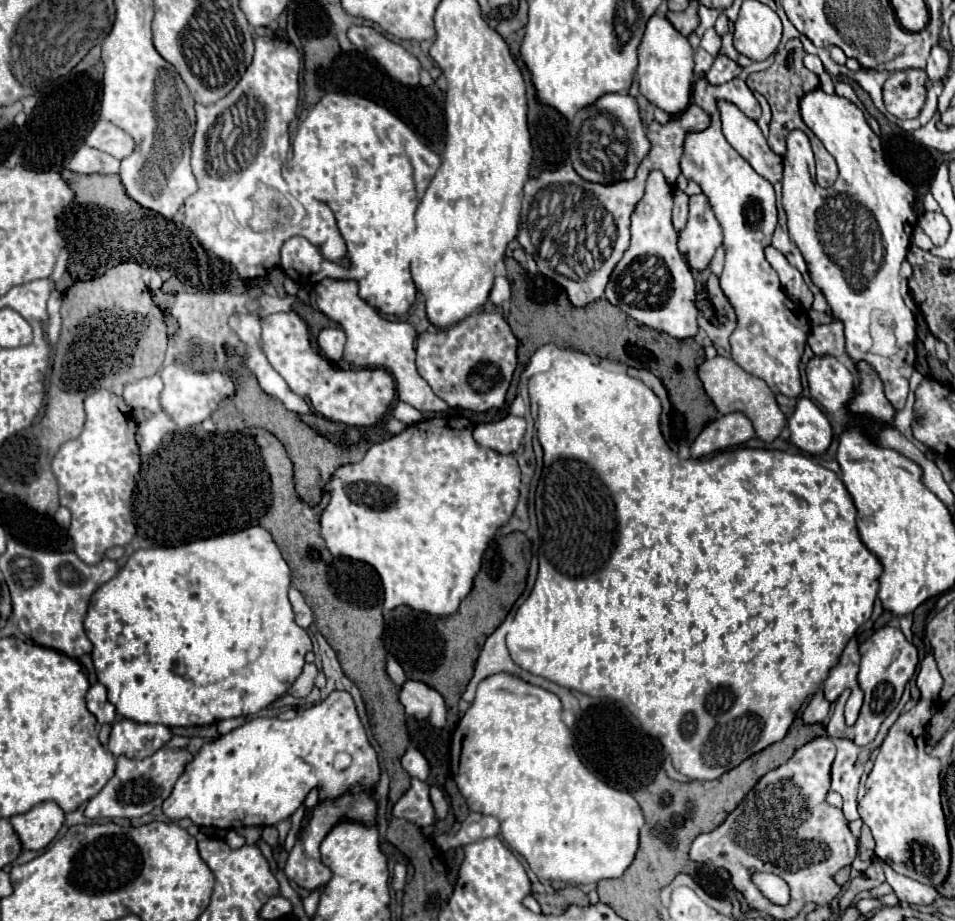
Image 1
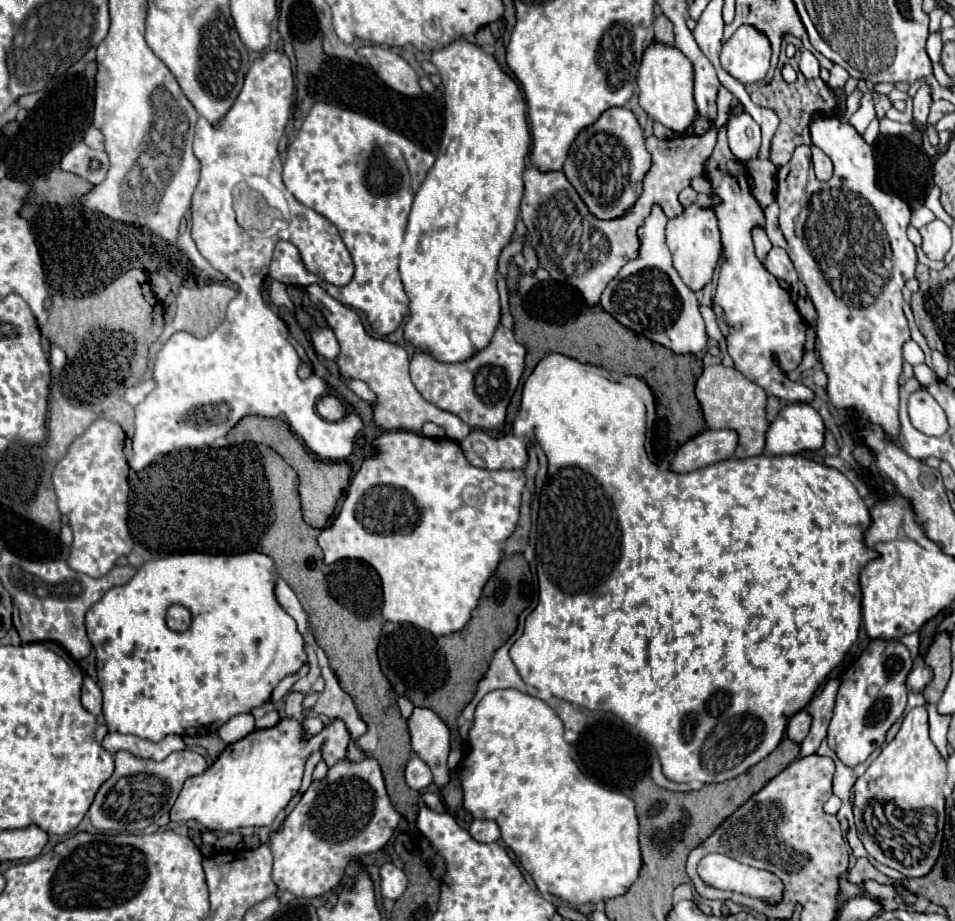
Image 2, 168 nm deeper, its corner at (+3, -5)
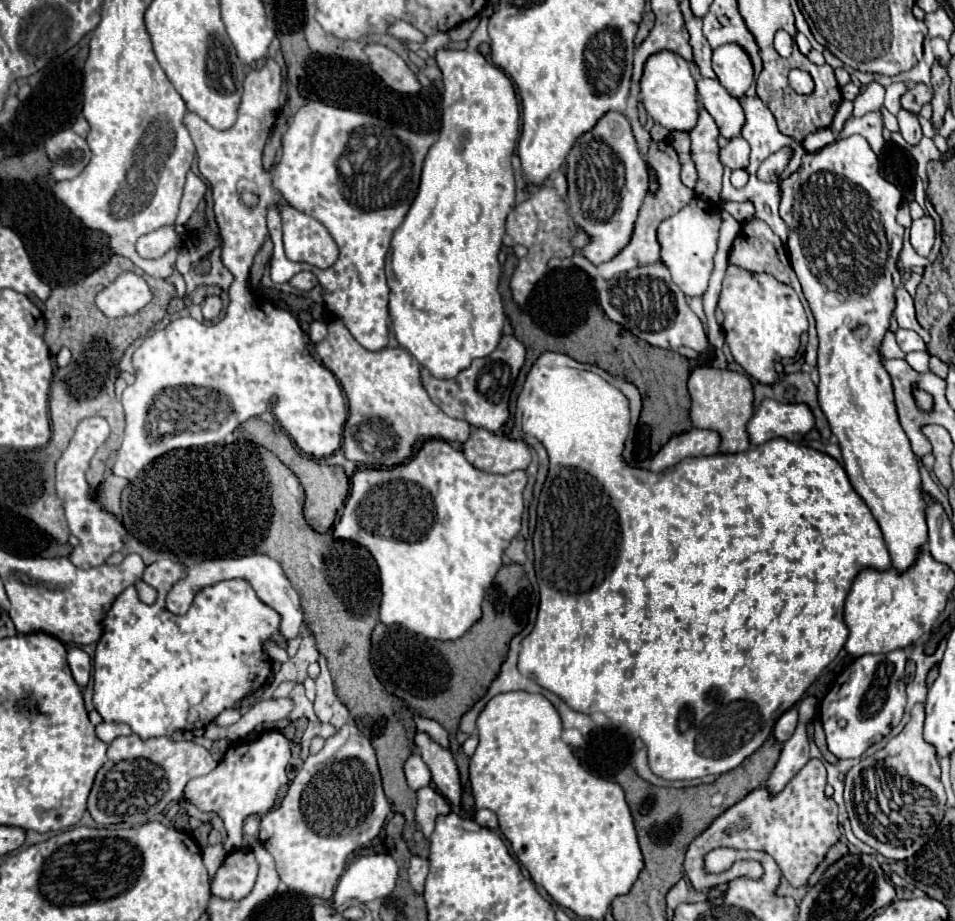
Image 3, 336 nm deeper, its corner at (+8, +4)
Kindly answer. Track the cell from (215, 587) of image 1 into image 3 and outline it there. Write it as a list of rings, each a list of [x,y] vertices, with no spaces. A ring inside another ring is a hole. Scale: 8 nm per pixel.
[[[164,558],[164,560],[156,560],[152,562],[146,570],[144,570],[144,582],[150,584],[152,588],[156,588],[158,592],[158,598],[154,604],[144,604],[140,598],[138,598],[138,592],[134,588],[126,588],[122,594],[118,594],[110,608],[106,610],[104,618],[100,620],[100,626],[102,626],[102,636],[98,640],[98,646],[96,646],[96,656],[94,656],[94,708],[98,710],[98,714],[104,718],[104,722],[126,722],[132,732],[144,740],[148,738],[158,738],[158,736],[170,736],[174,730],[200,730],[204,726],[208,726],[222,710],[226,708],[232,708],[238,700],[246,698],[248,694],[256,692],[258,688],[264,686],[264,682],[268,680],[270,672],[272,672],[272,660],[268,656],[268,652],[264,650],[264,642],[266,640],[272,640],[276,642],[280,648],[286,648],[286,638],[282,636],[280,632],[280,614],[276,610],[272,610],[270,606],[266,606],[254,592],[254,588],[244,580],[244,578],[232,578],[232,580],[222,580],[222,582],[216,582],[212,586],[204,586],[200,592],[196,592],[196,598],[190,606],[190,610],[184,614],[184,616],[174,616],[170,614],[166,608],[164,608],[164,598],[168,594],[168,590],[180,582],[182,578],[186,576],[186,564],[180,562],[180,560],[170,560],[170,558]]]

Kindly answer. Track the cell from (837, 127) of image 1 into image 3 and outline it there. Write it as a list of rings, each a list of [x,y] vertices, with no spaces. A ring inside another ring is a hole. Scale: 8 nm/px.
[[[848,136],[846,140],[834,140],[826,144],[818,152],[806,152],[802,156],[802,166],[788,178],[780,180],[778,186],[782,194],[780,216],[788,226],[786,246],[790,262],[816,318],[820,342],[818,402],[830,422],[832,434],[840,442],[850,484],[878,520],[894,568],[898,572],[904,572],[916,560],[918,550],[924,546],[928,538],[928,526],[924,518],[926,502],[920,484],[918,462],[910,450],[908,436],[898,422],[892,382],[880,354],[880,344],[890,328],[890,318],[896,308],[896,288],[892,282],[892,272],[896,270],[904,240],[904,228],[896,222],[902,194],[894,184],[880,176],[878,158],[862,136]],[[862,322],[870,326],[870,332],[866,338],[856,338],[852,334],[852,328]]]

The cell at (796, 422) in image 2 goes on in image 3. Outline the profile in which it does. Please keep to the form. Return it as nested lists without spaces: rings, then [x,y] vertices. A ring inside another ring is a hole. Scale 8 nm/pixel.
[[[764,400],[748,422],[750,444],[760,446],[772,438],[802,440],[814,428],[814,416],[806,404],[782,404]]]

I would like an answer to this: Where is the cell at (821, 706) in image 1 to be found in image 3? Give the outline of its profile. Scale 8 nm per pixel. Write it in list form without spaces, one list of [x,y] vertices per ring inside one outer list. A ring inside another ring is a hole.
[[[792,706],[790,710],[786,710],[786,712],[776,720],[774,738],[780,740],[780,742],[786,742],[786,740],[794,734],[796,722],[798,722],[798,710],[796,710],[796,706]]]

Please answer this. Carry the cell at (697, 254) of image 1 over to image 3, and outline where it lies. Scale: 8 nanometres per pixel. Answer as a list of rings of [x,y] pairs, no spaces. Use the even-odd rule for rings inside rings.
[[[698,196],[678,214],[660,222],[658,226],[660,258],[670,268],[672,280],[678,282],[678,286],[686,296],[702,296],[706,292],[708,278],[712,274],[712,258],[718,248],[718,232],[720,232],[718,206]]]

